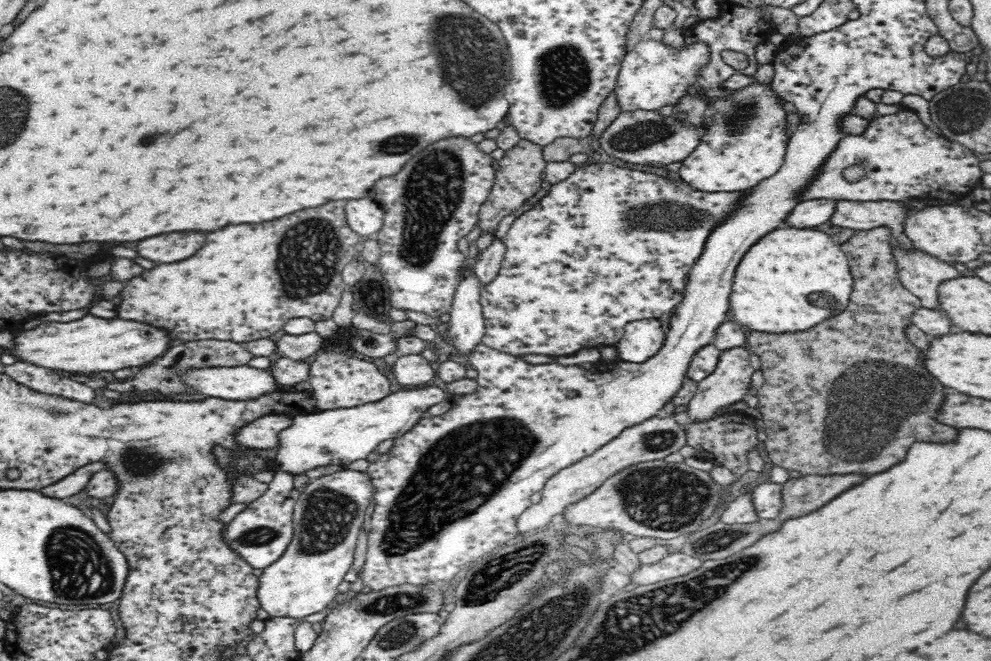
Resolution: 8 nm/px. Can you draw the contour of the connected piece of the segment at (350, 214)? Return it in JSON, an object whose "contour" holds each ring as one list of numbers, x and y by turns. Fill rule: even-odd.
{"contour":[[360,198,346,202,345,217,348,226,362,238,376,236,382,228,384,209,372,198]]}

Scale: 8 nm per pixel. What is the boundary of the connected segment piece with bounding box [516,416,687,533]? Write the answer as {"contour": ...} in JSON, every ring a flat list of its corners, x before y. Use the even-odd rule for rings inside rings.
{"contour":[[672,416,660,418,654,417,644,420,622,431,614,440,600,447,590,456,575,462,552,475,541,490,541,500,537,504,531,503,518,518,516,527,518,532,527,533,542,529,556,515,562,515,568,507,579,503,580,500,591,495,597,488,606,482,611,476,617,475,624,468,648,461,662,460,668,454,678,452,682,446,686,446,687,434,684,426,676,423]]}

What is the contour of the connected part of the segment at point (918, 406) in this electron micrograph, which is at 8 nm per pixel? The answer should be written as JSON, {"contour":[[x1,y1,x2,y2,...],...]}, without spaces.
{"contour":[[878,226,870,230,854,231,853,235,840,245,840,248,846,253,849,266,853,277,853,291,846,310,824,320,809,331,784,334,761,333,758,331,750,331,748,336,748,346,750,353,758,354,761,359,761,371,763,372,764,383,757,391,759,398,759,411,762,414,760,426,764,428,768,434,768,439,764,441,765,452,769,455,771,462,788,470,796,470,802,475,818,475,820,476,836,476,836,474,876,474,876,472,884,472,896,464,900,464,906,456,906,450,916,442,916,440,936,440,936,442,946,442,946,440,956,440,958,438,958,430,939,421,939,413,944,406,940,406,942,402,942,384,938,384,938,380,934,380,934,376,926,370,926,366,922,366,922,352,916,350,910,342,906,342,908,324,912,325,913,314,915,310,922,308,921,300,912,294,907,288,904,288,899,279,900,269,898,262,892,254,893,248,890,246,890,238,892,238,892,229,888,226]]}

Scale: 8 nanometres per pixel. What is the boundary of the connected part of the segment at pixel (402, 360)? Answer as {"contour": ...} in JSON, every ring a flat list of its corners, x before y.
{"contour":[[420,353,407,356,400,354,392,372,402,387,424,385,437,375,437,369]]}

